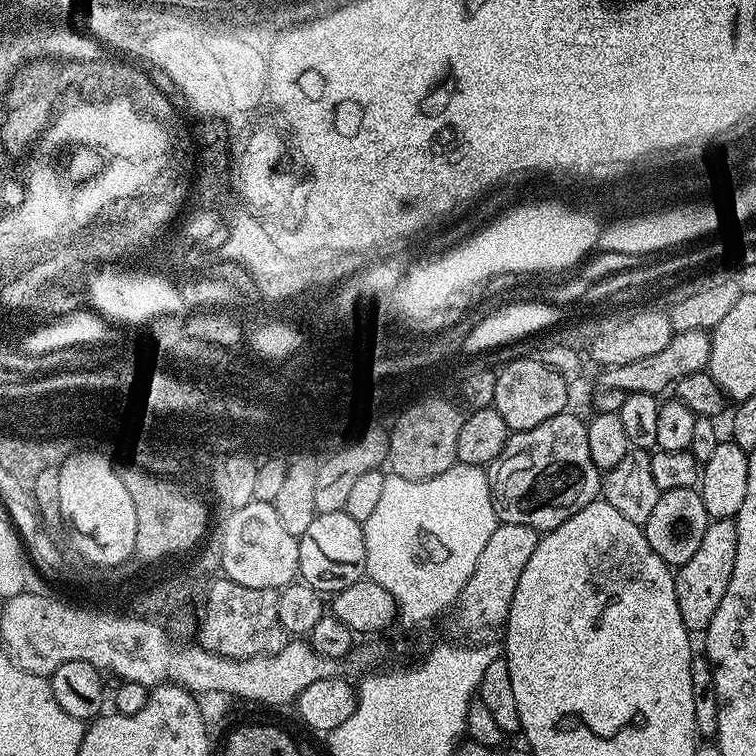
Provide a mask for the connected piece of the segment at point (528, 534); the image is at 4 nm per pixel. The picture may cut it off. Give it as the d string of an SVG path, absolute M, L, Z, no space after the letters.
M497 523L494 534L490 534L490 542L486 542L482 554L478 554L478 566L458 601L460 624L466 631L480 632L483 628L499 629L507 625L510 602L514 590L518 590L518 578L522 578L522 570L526 570L526 562L530 562L530 554L534 554L534 546L538 546L540 538L541 533L530 526Z

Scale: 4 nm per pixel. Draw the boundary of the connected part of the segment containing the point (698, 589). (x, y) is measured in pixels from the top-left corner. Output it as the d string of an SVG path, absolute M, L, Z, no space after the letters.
M735 519L712 520L706 526L706 535L702 537L694 558L675 569L678 610L689 633L700 634L710 626L710 618L714 618L714 610L718 610L718 602L722 602L726 586L730 586L730 578L734 574L734 554L738 554Z

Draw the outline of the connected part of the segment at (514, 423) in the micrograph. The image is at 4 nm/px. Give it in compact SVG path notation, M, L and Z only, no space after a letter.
M524 356L521 360L512 360L504 369L496 372L494 382L494 398L491 407L502 414L502 422L506 422L509 433L521 432L522 430L534 430L546 418L554 418L562 414L569 407L568 404L569 381L562 378L550 366L546 366L539 358L532 360Z

